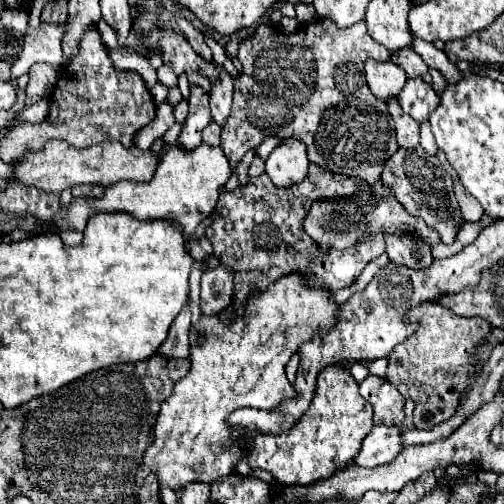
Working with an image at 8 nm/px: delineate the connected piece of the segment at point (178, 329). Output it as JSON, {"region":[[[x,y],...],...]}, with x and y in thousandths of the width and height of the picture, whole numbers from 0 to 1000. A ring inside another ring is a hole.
{"region":[[[369,607],[341,639],[333,671],[321,679],[313,702],[325,710],[373,710],[373,655],[377,655],[377,611]]]}

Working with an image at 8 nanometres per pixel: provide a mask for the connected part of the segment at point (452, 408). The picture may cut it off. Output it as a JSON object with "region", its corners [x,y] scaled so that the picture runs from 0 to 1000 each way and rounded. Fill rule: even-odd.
{"region":[[[837,599],[833,607],[825,607],[825,615],[817,615],[810,623],[806,635],[829,635],[833,651],[806,679],[786,687],[786,694],[770,706],[774,726],[770,726],[770,738],[766,738],[766,754],[774,762],[782,762],[806,794],[821,794],[821,802],[825,802],[825,810],[821,810],[825,849],[853,853],[857,845],[885,837],[905,817],[917,786],[929,778],[933,758],[944,742],[944,722],[948,722],[944,706],[964,687],[968,667],[976,663],[976,643],[960,631],[905,627],[897,615],[889,615],[885,607],[877,607],[869,599]]]}

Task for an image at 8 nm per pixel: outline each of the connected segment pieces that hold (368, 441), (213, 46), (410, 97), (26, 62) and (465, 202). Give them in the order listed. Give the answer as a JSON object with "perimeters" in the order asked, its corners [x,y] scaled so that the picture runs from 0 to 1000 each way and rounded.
{"perimeters":[[[[738,845],[718,873],[714,897],[702,905],[702,921],[746,929],[774,917],[802,885],[794,881],[794,853],[782,845]]],[[[405,67],[405,79],[409,79],[409,87],[413,87],[413,95],[421,99],[421,107],[425,107],[425,119],[429,123],[437,123],[448,139],[452,139],[452,147],[460,147],[464,155],[472,151],[472,143],[468,143],[468,135],[464,135],[464,127],[448,115],[448,103],[444,103],[444,95],[417,71],[417,67]]],[[[810,155],[798,183],[790,187],[790,202],[806,226],[813,226],[825,242],[849,238],[849,226],[873,206],[861,175],[841,155]]],[[[79,48],[75,60],[56,56],[44,87],[40,115],[24,127],[24,159],[40,155],[60,139],[71,123],[91,123],[103,131],[123,127],[123,75],[131,67],[135,52],[123,48]]],[[[901,361],[901,389],[913,405],[913,421],[921,437],[933,437],[933,440],[952,437],[952,429],[960,425],[956,409],[944,401],[944,393],[937,393],[937,385],[929,385],[929,377],[913,361]]]]}

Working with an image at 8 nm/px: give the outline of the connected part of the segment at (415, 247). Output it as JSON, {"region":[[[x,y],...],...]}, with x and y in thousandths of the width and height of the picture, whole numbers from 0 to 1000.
{"region":[[[766,464],[766,504],[774,512],[774,520],[790,524],[790,528],[813,528],[817,512],[825,516],[833,504],[833,484],[813,476],[813,472],[786,472]]]}

